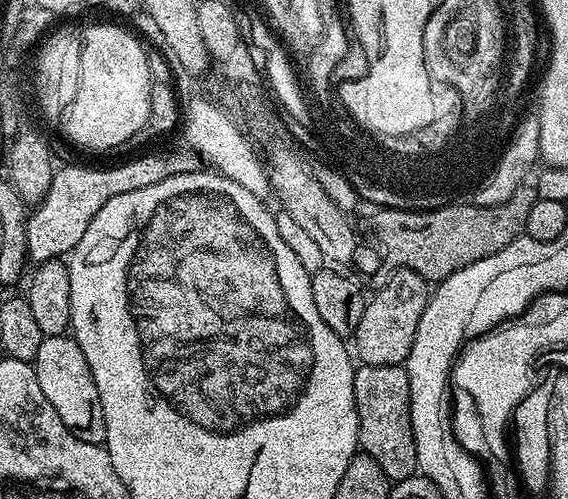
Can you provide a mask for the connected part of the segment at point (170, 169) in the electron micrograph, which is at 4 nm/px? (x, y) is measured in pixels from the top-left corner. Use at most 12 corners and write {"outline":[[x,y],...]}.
{"outline":[[190,149],[60,165],[26,215],[28,259],[70,255],[113,196],[196,173]]}

